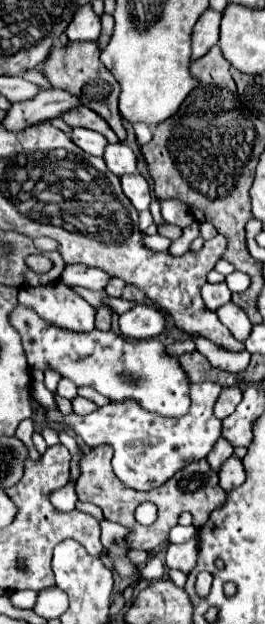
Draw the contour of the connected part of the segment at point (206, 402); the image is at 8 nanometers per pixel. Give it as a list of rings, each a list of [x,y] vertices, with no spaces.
[[[214,382],[190,384],[190,412],[180,418],[160,416],[140,408],[134,400],[124,400],[110,402],[88,416],[78,416],[74,412],[64,416],[60,410],[46,410],[46,420],[48,424],[70,426],[90,448],[100,444],[112,446],[112,468],[122,484],[134,490],[152,490],[162,486],[190,462],[202,460],[210,454],[222,432],[222,422],[214,416],[214,402],[220,392],[222,386]]]

